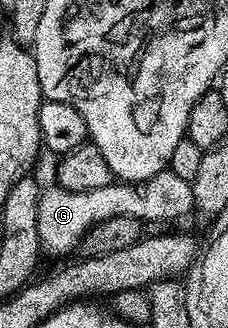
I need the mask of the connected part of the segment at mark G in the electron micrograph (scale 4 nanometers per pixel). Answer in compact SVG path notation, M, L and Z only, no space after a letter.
M167 170L156 173L152 179L144 180L141 184L112 182L87 192L57 186L43 187L38 197L36 230L40 234L40 246L45 255L66 256L81 245L92 226L108 218L127 216L143 222L151 220L154 224L166 224L169 220L178 220L194 211L193 183Z

